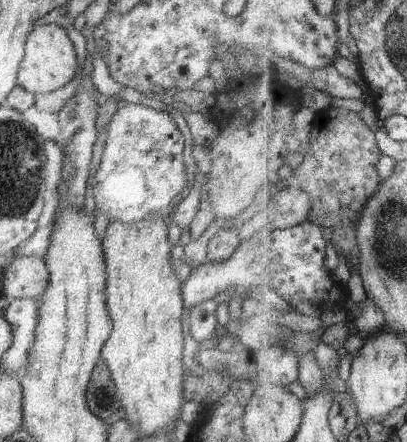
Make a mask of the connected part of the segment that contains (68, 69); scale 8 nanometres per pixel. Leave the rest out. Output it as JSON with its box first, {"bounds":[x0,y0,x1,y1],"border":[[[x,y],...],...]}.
{"bounds":[17,24,81,93],"border":[[[59,24],[34,26],[24,45],[24,56],[17,71],[18,85],[34,93],[49,93],[74,79],[81,66],[81,54]]]}

